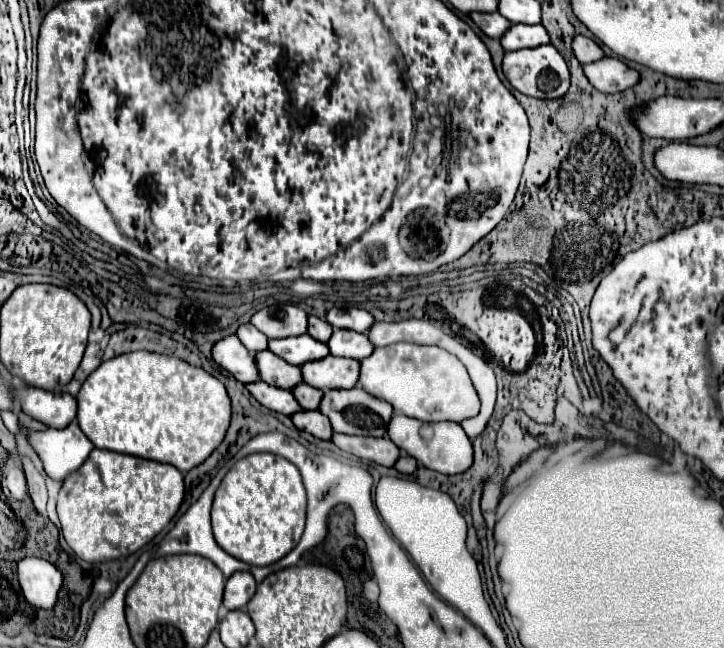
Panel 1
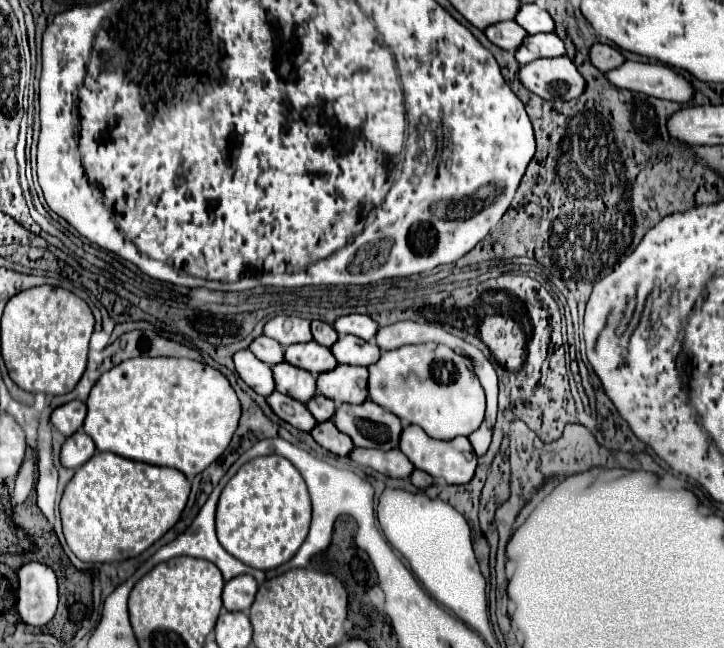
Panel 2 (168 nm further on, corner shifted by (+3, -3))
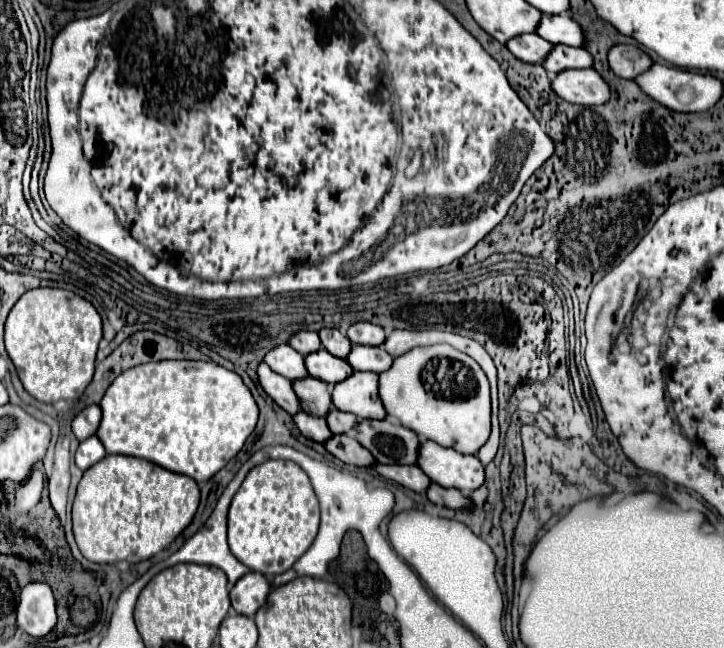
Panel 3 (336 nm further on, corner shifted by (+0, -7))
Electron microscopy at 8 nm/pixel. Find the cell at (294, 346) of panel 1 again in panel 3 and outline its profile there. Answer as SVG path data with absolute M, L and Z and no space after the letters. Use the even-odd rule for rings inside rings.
M319 348L317 352L307 354L305 368L313 378L319 378L329 384L337 384L353 372L353 368L343 358L329 354L325 348Z

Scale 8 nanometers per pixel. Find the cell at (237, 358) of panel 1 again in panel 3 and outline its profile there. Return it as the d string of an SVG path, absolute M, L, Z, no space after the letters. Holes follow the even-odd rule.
M265 362L257 366L257 376L259 376L259 384L265 390L265 394L271 396L283 410L287 410L289 414L295 414L299 410L299 400L287 378L275 374L269 366L265 366Z

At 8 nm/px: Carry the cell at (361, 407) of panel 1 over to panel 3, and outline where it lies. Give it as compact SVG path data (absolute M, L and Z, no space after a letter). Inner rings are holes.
M387 418L359 420L353 436L381 464L415 464L417 460L417 434Z

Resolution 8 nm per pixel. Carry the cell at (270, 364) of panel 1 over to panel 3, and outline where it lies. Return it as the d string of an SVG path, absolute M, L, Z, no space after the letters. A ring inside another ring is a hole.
M305 376L293 382L293 390L301 402L301 410L313 416L327 416L331 408L331 390L325 382L313 376Z

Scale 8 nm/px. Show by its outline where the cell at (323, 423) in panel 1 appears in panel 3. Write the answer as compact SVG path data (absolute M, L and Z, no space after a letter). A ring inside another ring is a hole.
M337 434L331 436L325 444L327 452L331 452L335 458L339 458L345 464L353 464L353 466L371 466L375 460L369 454L369 450L365 450L353 436L349 434Z

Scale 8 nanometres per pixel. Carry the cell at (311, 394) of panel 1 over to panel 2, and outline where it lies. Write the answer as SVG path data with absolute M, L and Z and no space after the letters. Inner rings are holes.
M316 394L316 398L312 398L306 406L308 406L308 410L314 414L314 418L316 418L318 422L332 420L334 410L336 410L336 404L334 404L330 398L324 398L322 394Z

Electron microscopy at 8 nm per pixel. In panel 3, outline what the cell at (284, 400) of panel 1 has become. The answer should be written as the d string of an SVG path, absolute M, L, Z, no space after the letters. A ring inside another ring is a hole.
M299 410L297 414L293 414L293 422L299 428L299 432L315 442L325 442L327 438L331 438L331 430L327 428L325 418L317 418L311 414L305 414L303 410Z

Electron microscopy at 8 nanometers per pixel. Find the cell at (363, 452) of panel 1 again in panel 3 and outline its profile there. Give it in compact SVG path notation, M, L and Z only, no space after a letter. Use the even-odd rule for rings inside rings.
M373 464L375 472L379 472L383 478L393 480L413 492L425 492L431 480L421 472L419 466L401 466L401 464Z

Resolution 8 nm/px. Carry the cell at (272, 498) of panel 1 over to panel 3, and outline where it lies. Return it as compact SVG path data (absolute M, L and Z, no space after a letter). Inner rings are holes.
M265 460L255 466L229 506L229 550L249 570L265 576L287 572L313 544L319 530L319 504L309 476L291 460Z

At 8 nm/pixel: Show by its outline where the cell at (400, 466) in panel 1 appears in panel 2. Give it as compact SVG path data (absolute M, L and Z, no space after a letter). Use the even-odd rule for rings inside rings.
M414 470L414 472L412 472L412 484L414 484L416 488L428 488L428 486L434 484L434 478L432 478L430 474L422 472L422 470Z

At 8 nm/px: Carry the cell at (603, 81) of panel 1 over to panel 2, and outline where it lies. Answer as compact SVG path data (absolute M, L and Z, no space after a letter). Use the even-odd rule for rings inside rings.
M624 62L620 68L606 72L606 78L618 88L644 92L662 100L684 104L694 98L694 86L682 74L664 64Z

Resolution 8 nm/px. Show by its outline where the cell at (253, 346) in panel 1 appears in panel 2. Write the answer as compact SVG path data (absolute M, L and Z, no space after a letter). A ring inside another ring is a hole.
M260 336L250 344L250 350L256 358L266 362L268 366L274 366L278 362L284 362L284 346L280 342L274 342L272 338Z

